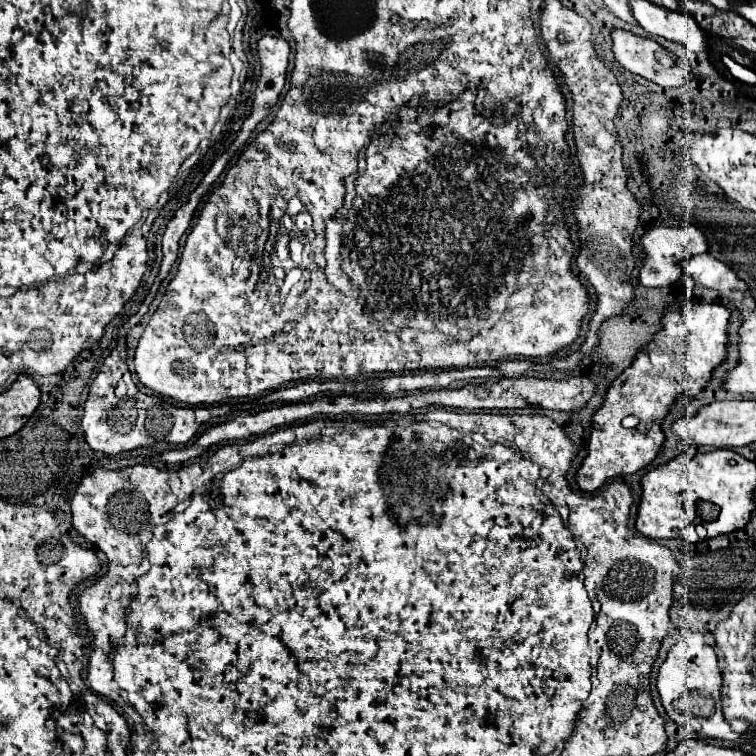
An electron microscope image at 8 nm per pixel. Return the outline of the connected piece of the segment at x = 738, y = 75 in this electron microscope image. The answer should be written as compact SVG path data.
M727 54L721 56L721 62L723 62L723 66L729 70L729 74L731 74L735 80L745 82L745 84L751 84L751 82L755 80L755 72L753 72L753 70L749 70L747 66L737 64L737 62L735 62L733 58L729 58Z

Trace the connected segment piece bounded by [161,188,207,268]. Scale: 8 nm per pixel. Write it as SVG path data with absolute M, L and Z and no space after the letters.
M195 190L191 194L191 200L185 202L177 212L175 216L169 220L167 228L165 228L165 234L163 234L163 262L161 262L161 268L171 268L173 262L177 260L177 250L179 250L179 240L181 236L185 234L185 230L189 228L189 222L193 218L193 212L201 200L201 196L205 194L207 190Z

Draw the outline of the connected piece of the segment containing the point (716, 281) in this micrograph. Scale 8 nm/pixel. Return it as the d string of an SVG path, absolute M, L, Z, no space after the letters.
M709 254L693 256L687 262L687 274L695 282L699 282L699 284L703 284L707 288L717 290L723 296L731 296L731 290L735 290L735 278L737 278L737 274L733 270L729 270L723 262L715 260Z

